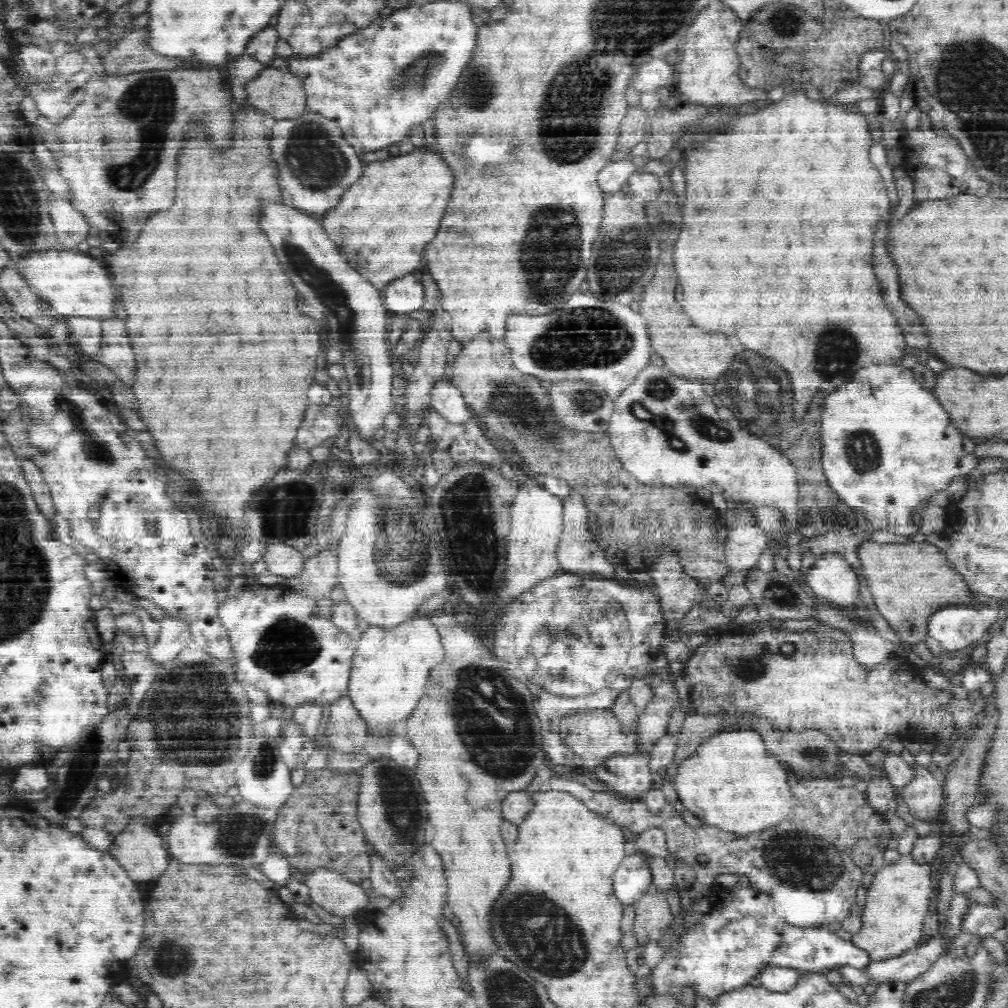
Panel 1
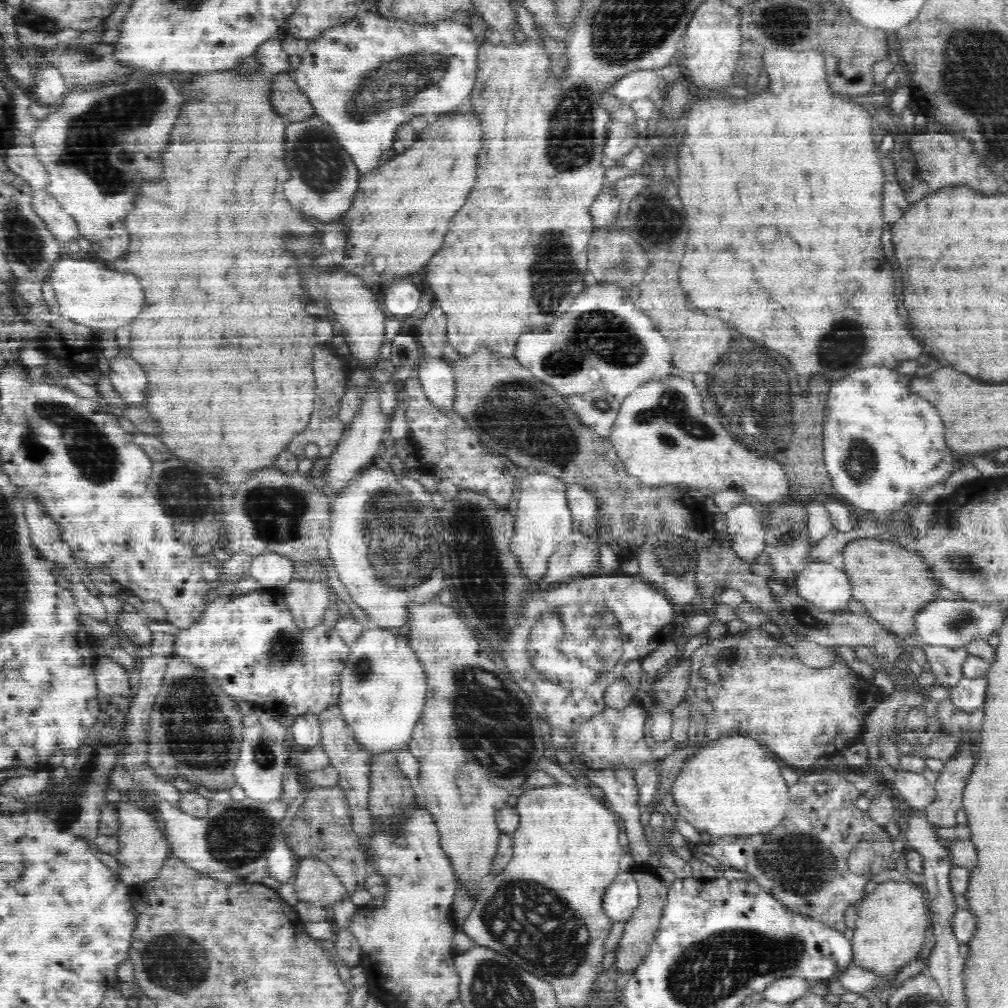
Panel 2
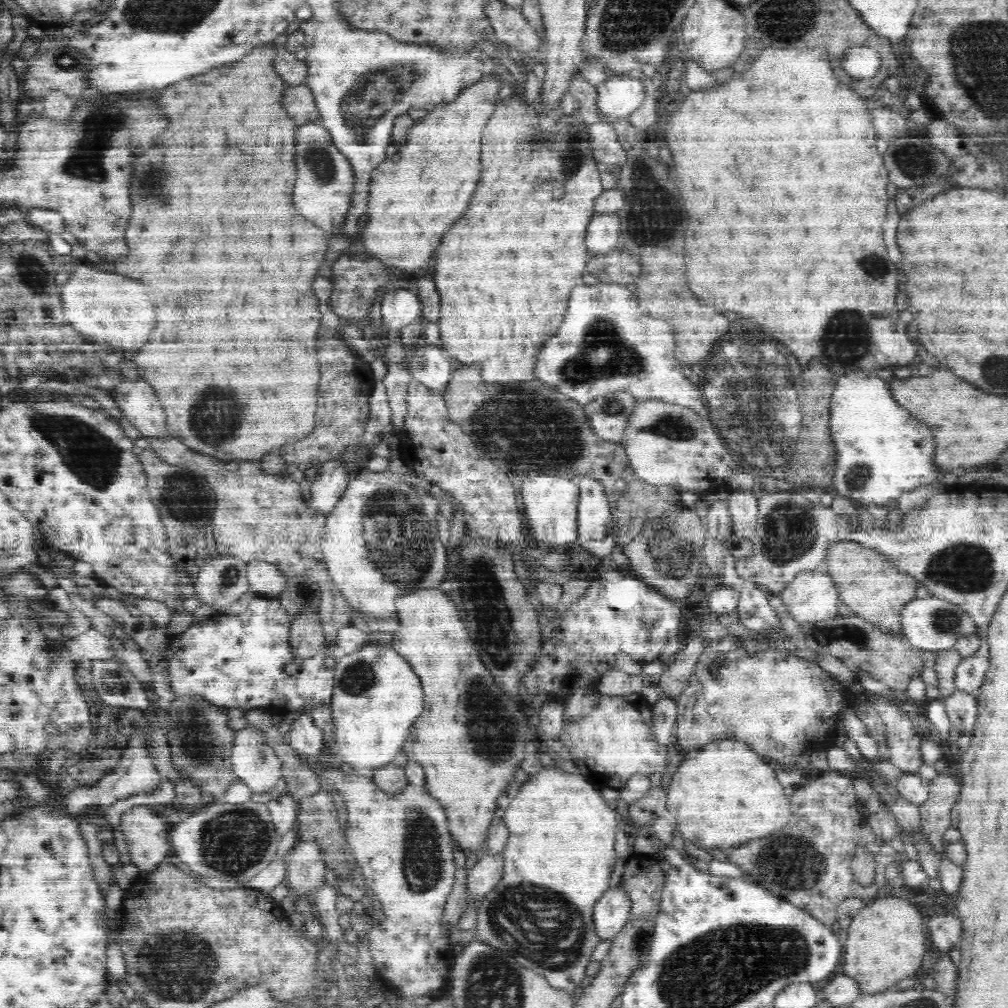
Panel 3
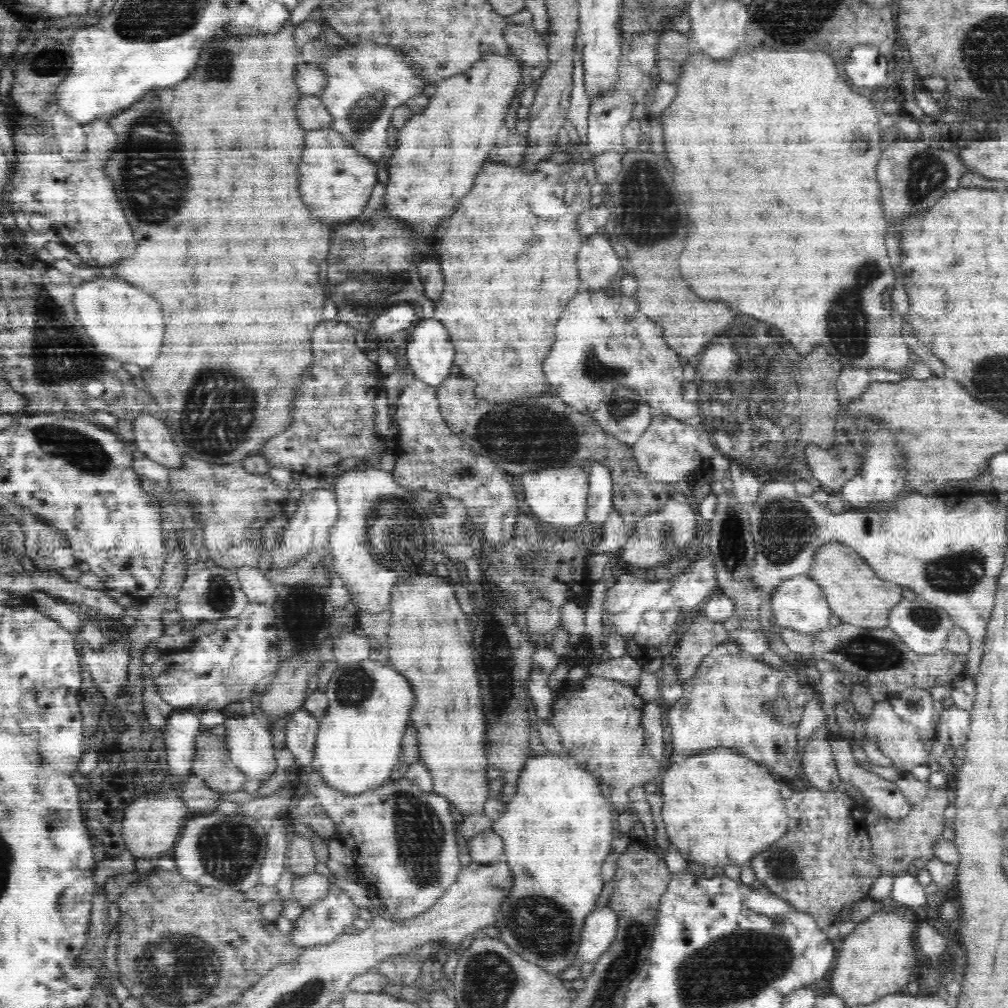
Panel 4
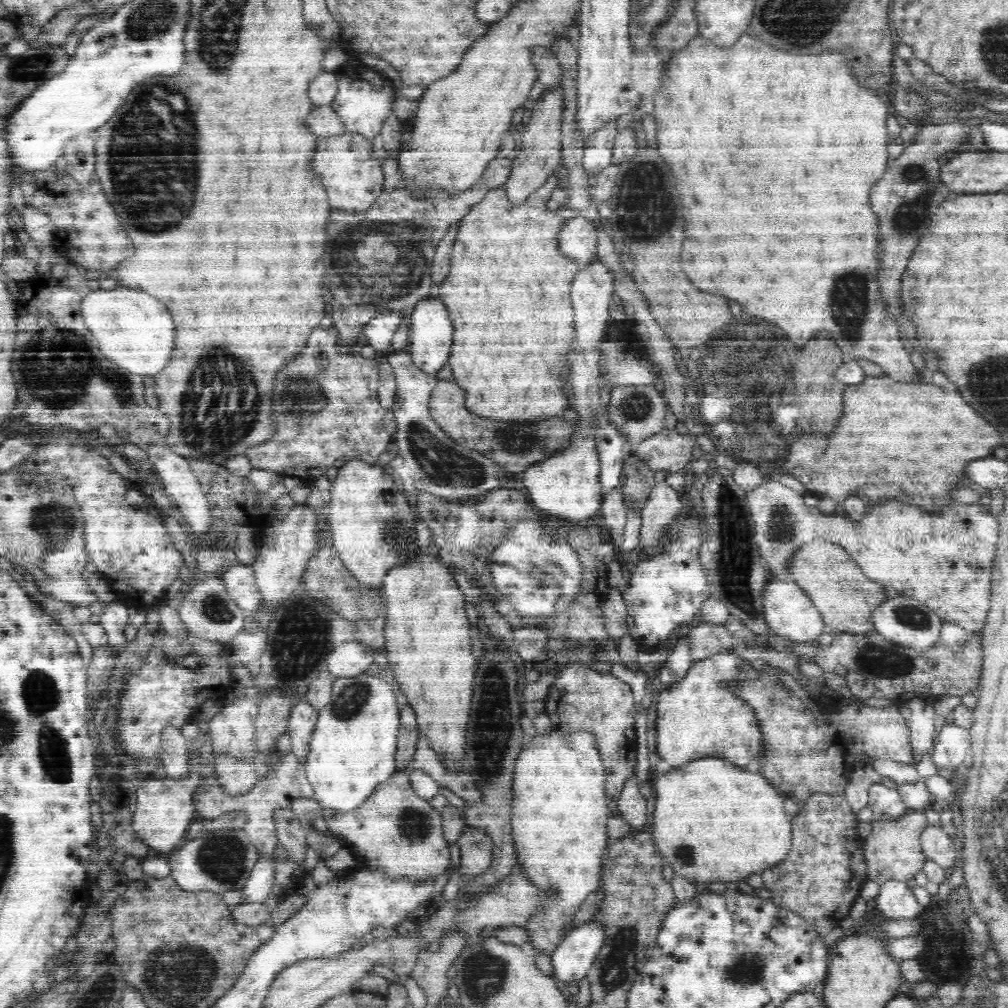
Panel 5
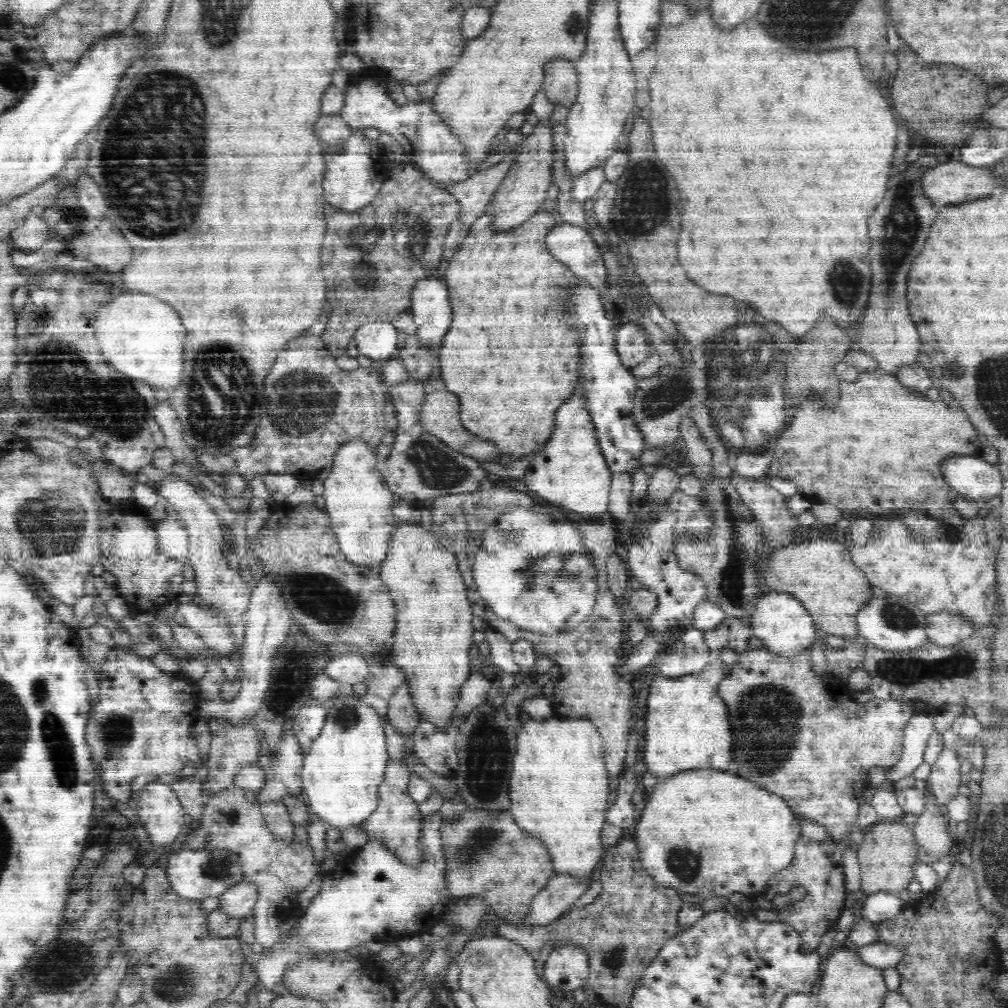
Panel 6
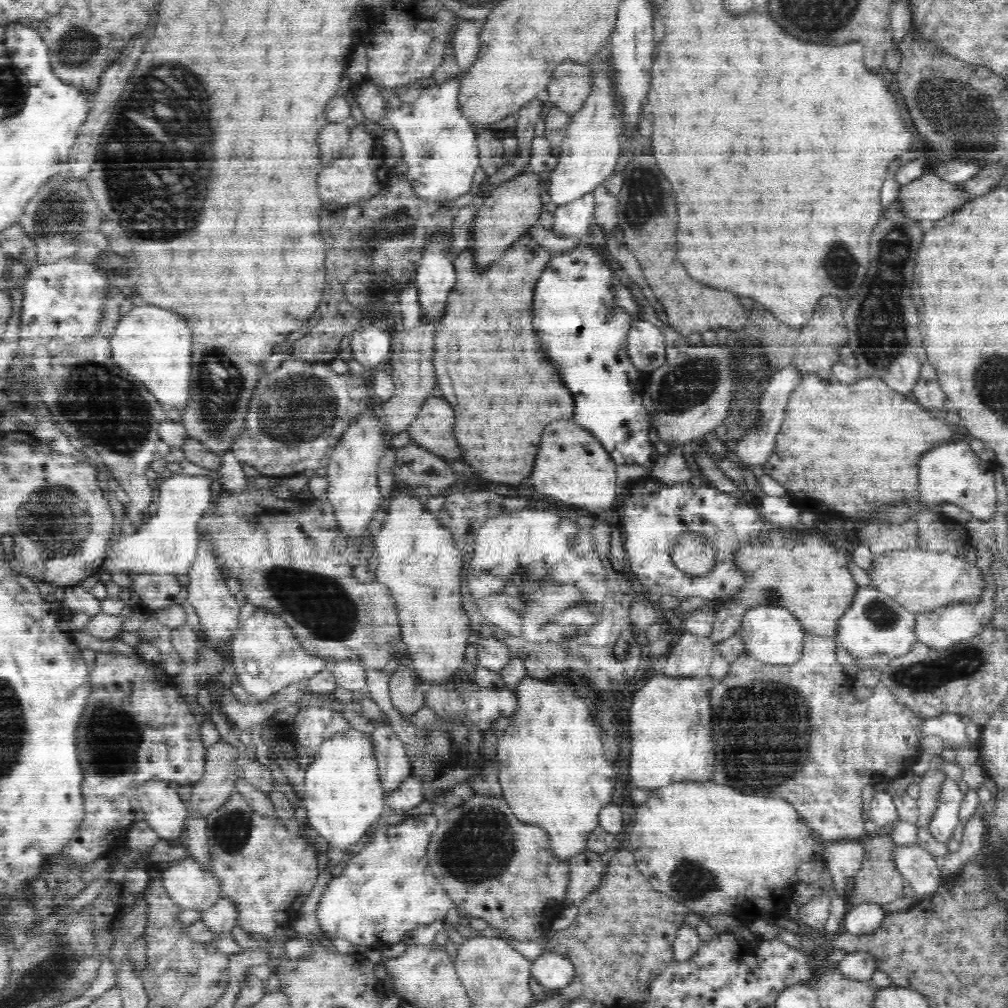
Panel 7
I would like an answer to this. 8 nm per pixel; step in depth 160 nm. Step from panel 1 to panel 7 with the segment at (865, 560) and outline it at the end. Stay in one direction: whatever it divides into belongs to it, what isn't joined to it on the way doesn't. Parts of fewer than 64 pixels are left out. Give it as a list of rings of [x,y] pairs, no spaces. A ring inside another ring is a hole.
[[[832,523],[817,524],[812,528],[766,528],[760,538],[737,550],[735,562],[747,572],[747,584],[738,591],[739,595],[714,607],[716,616],[708,636],[710,641],[718,646],[736,634],[740,630],[741,616],[756,604],[787,605],[803,621],[806,632],[836,638],[842,616],[860,592],[860,586],[850,572],[850,562],[854,559],[845,537],[845,529]]]

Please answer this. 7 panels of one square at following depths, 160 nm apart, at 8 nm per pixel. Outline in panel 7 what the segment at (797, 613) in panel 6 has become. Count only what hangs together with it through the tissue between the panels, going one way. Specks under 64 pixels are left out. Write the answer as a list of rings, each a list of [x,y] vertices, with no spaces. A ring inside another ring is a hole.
[[[756,604],[746,609],[741,616],[740,633],[746,652],[758,660],[780,665],[792,664],[801,659],[807,634],[803,621],[787,605],[782,604]]]

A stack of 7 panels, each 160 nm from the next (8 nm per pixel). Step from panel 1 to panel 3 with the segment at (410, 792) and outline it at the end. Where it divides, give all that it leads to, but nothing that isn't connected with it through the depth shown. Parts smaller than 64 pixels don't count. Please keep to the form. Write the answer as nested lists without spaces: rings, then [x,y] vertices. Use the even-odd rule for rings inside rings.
[[[408,748],[395,755],[388,764],[380,766],[380,768],[372,768],[372,782],[386,795],[388,798],[395,798],[408,785],[408,779],[404,770],[409,757]]]

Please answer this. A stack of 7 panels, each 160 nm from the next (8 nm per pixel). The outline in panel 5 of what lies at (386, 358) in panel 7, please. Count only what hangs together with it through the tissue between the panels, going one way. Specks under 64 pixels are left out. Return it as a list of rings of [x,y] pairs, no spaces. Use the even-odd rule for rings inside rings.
[[[395,310],[377,314],[363,330],[368,344],[375,350],[376,348],[382,348],[382,350],[386,348],[386,352],[388,352],[392,335],[404,319],[408,318],[402,312]]]

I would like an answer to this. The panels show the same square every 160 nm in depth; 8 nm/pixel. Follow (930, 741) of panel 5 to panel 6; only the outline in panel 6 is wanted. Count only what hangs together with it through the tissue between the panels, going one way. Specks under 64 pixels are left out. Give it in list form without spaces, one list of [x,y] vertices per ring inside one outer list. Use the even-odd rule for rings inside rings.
[[[912,714],[903,733],[903,751],[900,760],[888,766],[885,780],[895,783],[911,776],[912,772],[925,761],[925,750],[929,736],[935,731],[935,716],[930,714]]]

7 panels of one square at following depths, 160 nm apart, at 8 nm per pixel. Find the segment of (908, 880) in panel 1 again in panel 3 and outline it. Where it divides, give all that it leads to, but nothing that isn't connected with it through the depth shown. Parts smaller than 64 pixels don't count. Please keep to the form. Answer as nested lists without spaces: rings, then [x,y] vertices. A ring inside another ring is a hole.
[[[897,889],[894,896],[881,893],[860,910],[851,915],[852,923],[846,930],[844,974],[860,983],[862,995],[874,995],[895,988],[896,983],[907,976],[914,977],[922,967],[927,949],[926,923],[921,910],[910,901],[906,890]]]

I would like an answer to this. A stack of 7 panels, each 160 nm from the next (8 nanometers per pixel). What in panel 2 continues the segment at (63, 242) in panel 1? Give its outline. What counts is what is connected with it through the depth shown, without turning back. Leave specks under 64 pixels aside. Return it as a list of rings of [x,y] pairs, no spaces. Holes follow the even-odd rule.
[[[36,189],[34,198],[36,198],[36,202],[34,202],[36,212],[48,224],[47,227],[58,238],[58,241],[72,244],[76,238],[80,238],[78,222],[70,214],[64,212],[64,208],[55,196],[52,196],[45,189]]]

